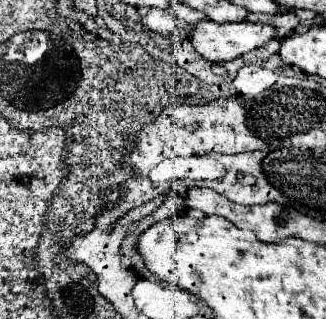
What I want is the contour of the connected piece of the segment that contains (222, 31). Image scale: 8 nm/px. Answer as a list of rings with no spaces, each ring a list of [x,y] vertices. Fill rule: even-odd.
[[[203,21],[189,35],[189,41],[211,63],[231,61],[247,51],[259,49],[275,37],[275,27],[261,23],[213,23]]]

